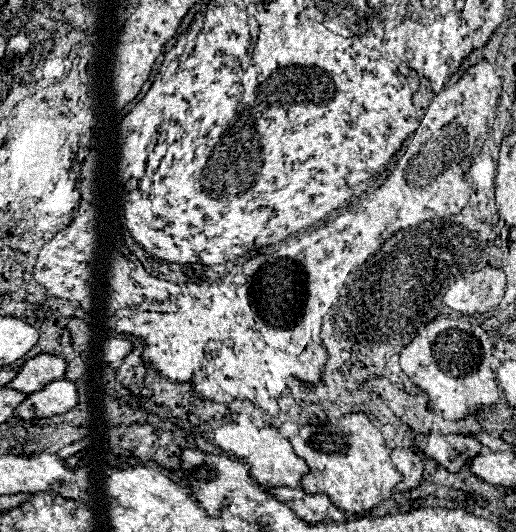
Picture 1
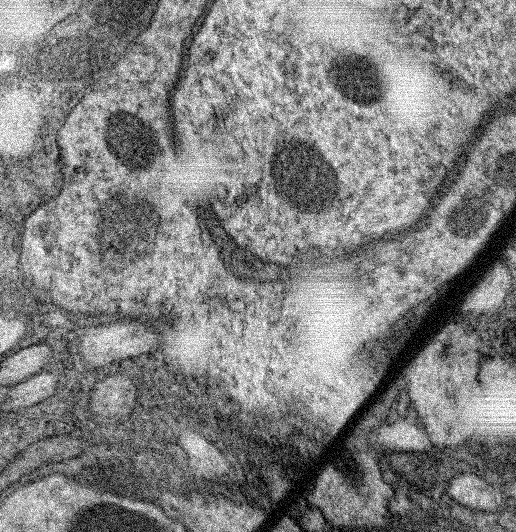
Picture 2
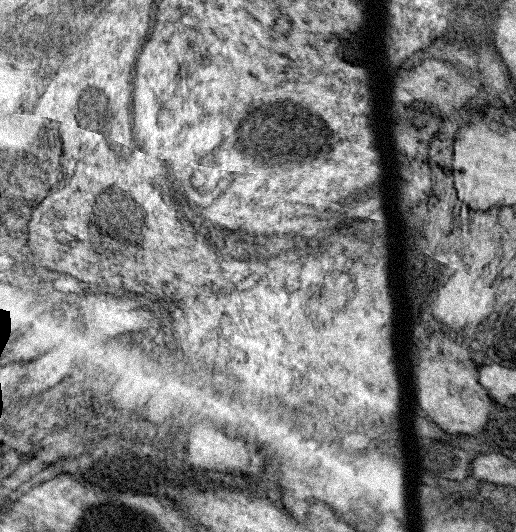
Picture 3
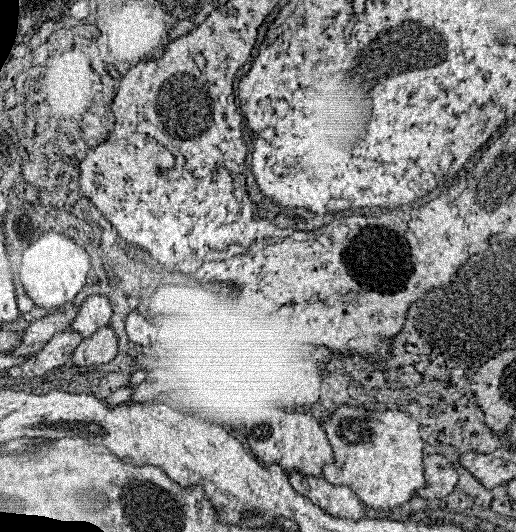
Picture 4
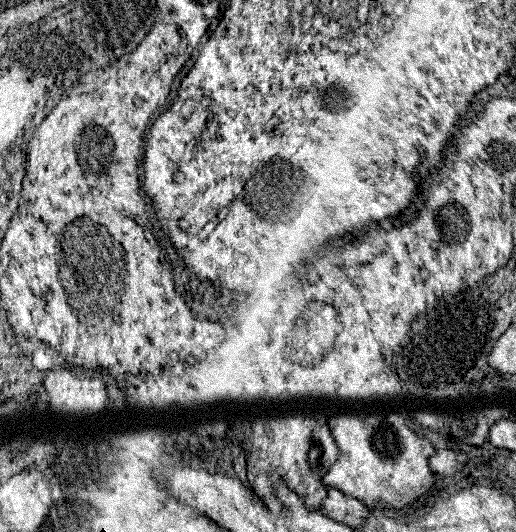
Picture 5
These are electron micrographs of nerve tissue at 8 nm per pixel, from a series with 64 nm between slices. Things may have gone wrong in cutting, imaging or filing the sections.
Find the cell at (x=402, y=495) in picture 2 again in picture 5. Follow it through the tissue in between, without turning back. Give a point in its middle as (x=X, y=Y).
(x=447, y=463)

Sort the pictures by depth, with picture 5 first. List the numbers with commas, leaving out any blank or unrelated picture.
5, 3, 2, 1, 4

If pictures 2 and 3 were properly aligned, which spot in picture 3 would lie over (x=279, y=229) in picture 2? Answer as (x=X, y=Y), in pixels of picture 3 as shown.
(x=283, y=194)

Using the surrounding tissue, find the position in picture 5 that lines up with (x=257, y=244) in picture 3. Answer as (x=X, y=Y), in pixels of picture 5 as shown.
(x=235, y=300)

